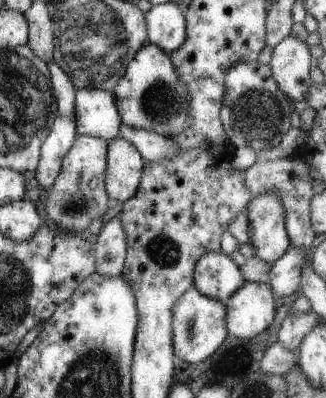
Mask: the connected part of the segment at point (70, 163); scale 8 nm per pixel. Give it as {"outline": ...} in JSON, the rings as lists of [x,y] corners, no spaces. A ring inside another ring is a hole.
{"outline":[[[78,135],[72,148],[63,158],[63,165],[54,184],[44,191],[45,213],[55,228],[88,234],[88,226],[95,218],[102,218],[111,202],[105,187],[107,172],[107,140],[90,135]]]}

